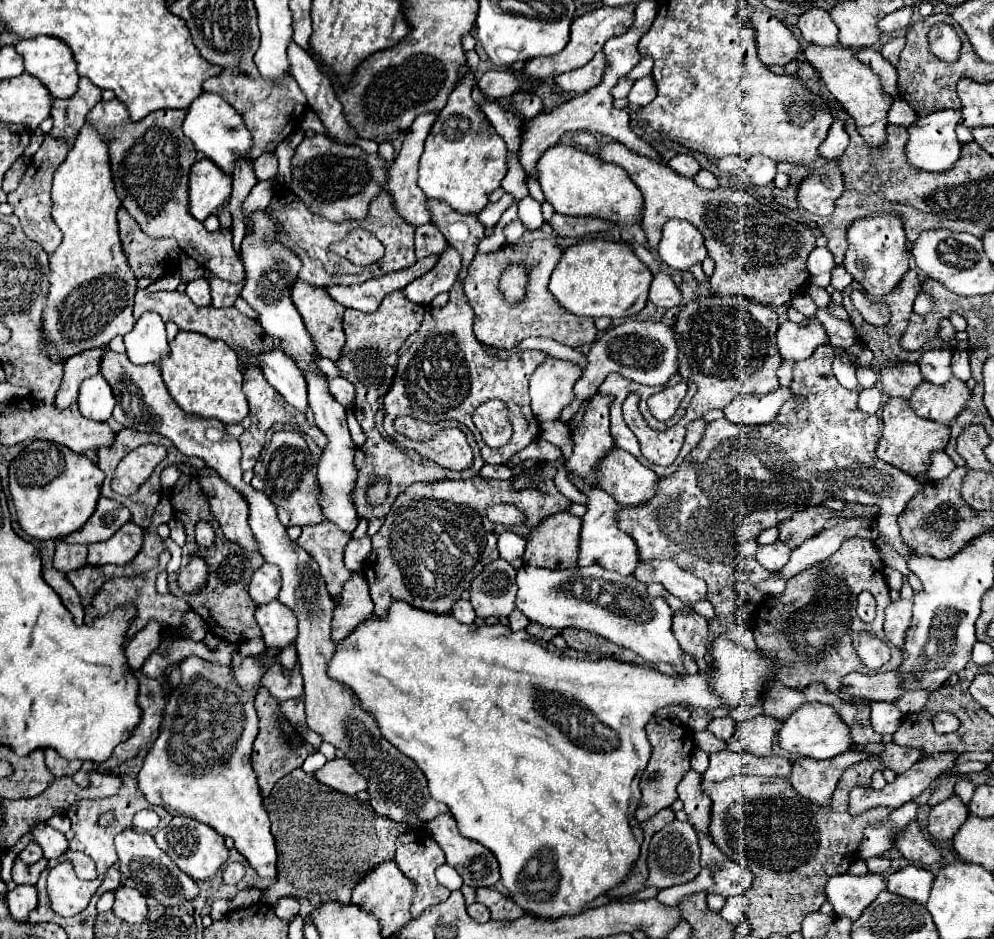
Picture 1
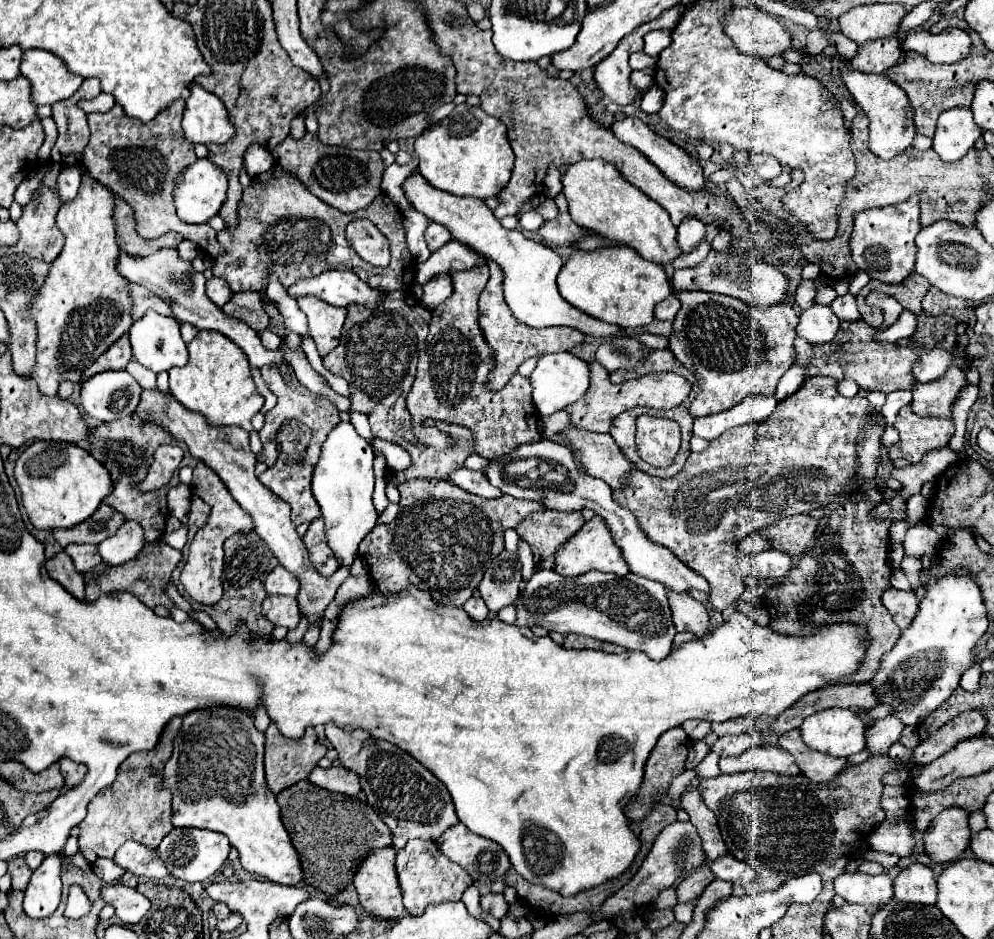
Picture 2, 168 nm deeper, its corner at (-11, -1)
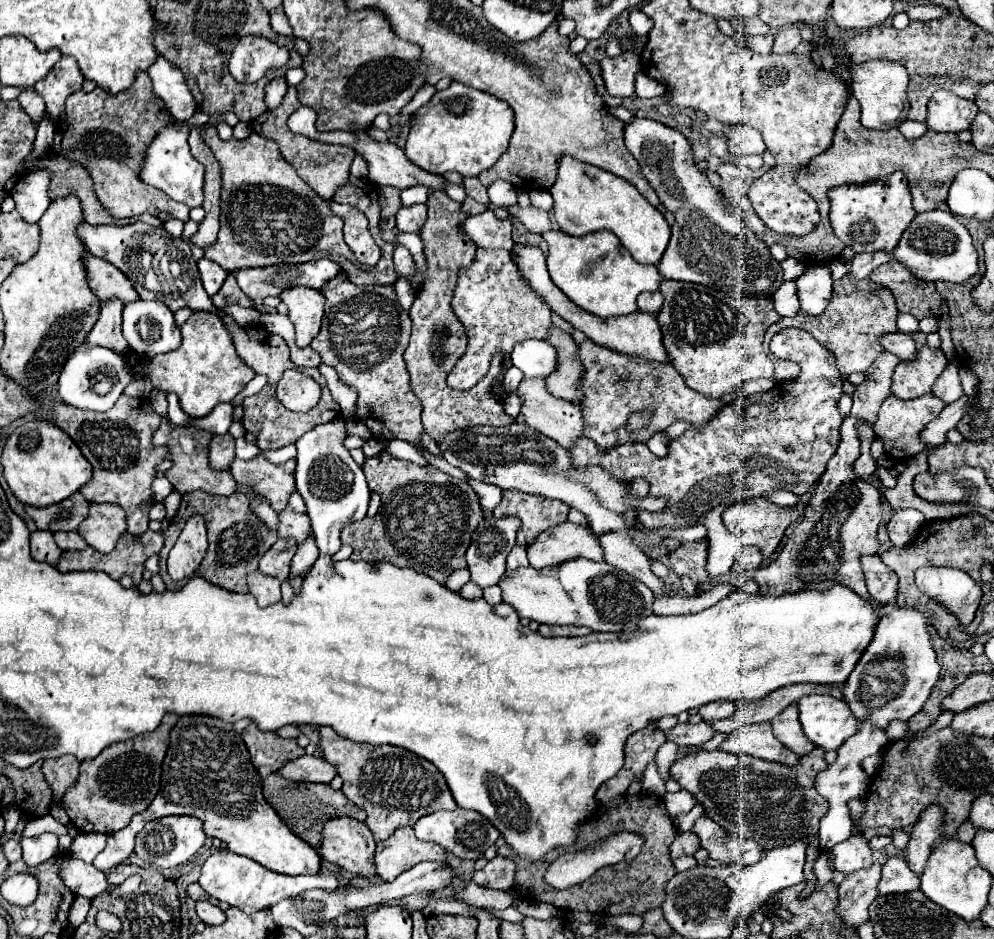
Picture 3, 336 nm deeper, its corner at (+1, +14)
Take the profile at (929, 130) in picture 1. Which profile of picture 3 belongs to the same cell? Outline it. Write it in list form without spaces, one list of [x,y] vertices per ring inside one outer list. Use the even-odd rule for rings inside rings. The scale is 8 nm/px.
[[[934,92],[928,104],[926,124],[934,132],[960,132],[968,130],[978,114],[978,106],[972,100],[964,100],[952,92]]]

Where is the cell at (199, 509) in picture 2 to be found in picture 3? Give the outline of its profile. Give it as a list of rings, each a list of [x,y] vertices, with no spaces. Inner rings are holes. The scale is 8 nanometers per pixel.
[[[190,492],[184,494],[178,514],[170,522],[170,528],[164,530],[164,548],[160,550],[160,576],[168,588],[176,588],[178,584],[166,572],[166,558],[170,548],[174,546],[176,538],[180,536],[186,520],[194,514],[200,514],[208,528],[208,552],[198,568],[198,574],[212,584],[218,584],[232,592],[248,592],[246,588],[246,574],[258,568],[258,560],[270,550],[270,546],[278,540],[276,530],[270,530],[250,508],[248,498],[242,492],[234,492],[232,496],[212,496],[206,492]],[[220,548],[220,554],[218,554]]]

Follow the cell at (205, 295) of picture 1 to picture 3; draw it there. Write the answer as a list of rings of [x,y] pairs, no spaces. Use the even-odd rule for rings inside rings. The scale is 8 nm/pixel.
[[[208,258],[198,260],[198,270],[200,270],[202,284],[204,284],[204,290],[208,292],[208,296],[214,296],[228,276],[228,272],[224,272],[224,268],[220,268],[216,262],[212,262]]]

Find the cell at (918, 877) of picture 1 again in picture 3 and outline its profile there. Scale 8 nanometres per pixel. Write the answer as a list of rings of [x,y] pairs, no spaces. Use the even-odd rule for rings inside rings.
[[[888,858],[882,866],[882,878],[878,884],[880,894],[904,894],[920,888],[920,878],[908,868],[904,858]]]

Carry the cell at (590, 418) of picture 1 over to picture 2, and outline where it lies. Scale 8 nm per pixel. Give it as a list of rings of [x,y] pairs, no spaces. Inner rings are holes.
[[[592,361],[590,367],[592,367],[592,379],[590,379],[590,387],[588,387],[586,395],[566,409],[572,413],[572,425],[580,431],[608,433],[614,417],[636,405],[650,405],[658,411],[678,407],[692,389],[692,383],[676,373],[650,373],[650,375],[644,375],[638,379],[630,379],[626,383],[614,385],[608,379],[608,371],[598,361]]]

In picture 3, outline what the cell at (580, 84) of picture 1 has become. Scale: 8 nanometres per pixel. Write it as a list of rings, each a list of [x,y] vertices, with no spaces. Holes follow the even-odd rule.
[[[622,52],[616,58],[604,58],[600,60],[602,66],[602,78],[606,82],[606,90],[612,96],[628,98],[634,96],[634,78],[636,72],[640,72],[640,58],[632,52]]]

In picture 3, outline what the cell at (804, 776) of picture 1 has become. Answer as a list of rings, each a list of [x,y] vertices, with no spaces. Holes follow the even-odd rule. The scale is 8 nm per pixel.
[[[790,704],[780,716],[772,720],[772,730],[774,736],[792,752],[804,756],[814,750],[814,744],[806,738],[802,732],[802,726],[798,722],[798,704]]]

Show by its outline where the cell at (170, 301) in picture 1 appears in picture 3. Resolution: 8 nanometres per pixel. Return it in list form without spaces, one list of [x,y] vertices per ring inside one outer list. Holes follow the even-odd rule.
[[[84,254],[84,270],[86,270],[88,284],[92,286],[92,292],[100,300],[120,298],[124,304],[128,304],[138,298],[130,280],[116,266],[108,264],[106,260]]]

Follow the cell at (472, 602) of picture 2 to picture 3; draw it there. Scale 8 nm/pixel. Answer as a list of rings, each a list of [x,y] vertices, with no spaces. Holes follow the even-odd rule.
[[[464,584],[462,590],[460,590],[460,596],[464,596],[466,600],[476,600],[476,598],[482,598],[482,588],[478,584]]]

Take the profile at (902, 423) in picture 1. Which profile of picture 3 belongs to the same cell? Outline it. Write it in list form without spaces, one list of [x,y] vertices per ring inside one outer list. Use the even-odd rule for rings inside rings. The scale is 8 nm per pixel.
[[[924,394],[912,400],[900,400],[896,396],[888,396],[878,412],[876,424],[874,424],[874,434],[884,442],[884,452],[894,460],[894,462],[902,462],[908,460],[912,456],[916,456],[918,452],[924,452],[924,444],[920,440],[920,432],[926,428],[928,422],[932,422],[942,410],[944,410],[944,402],[940,398],[936,398],[934,394]]]

